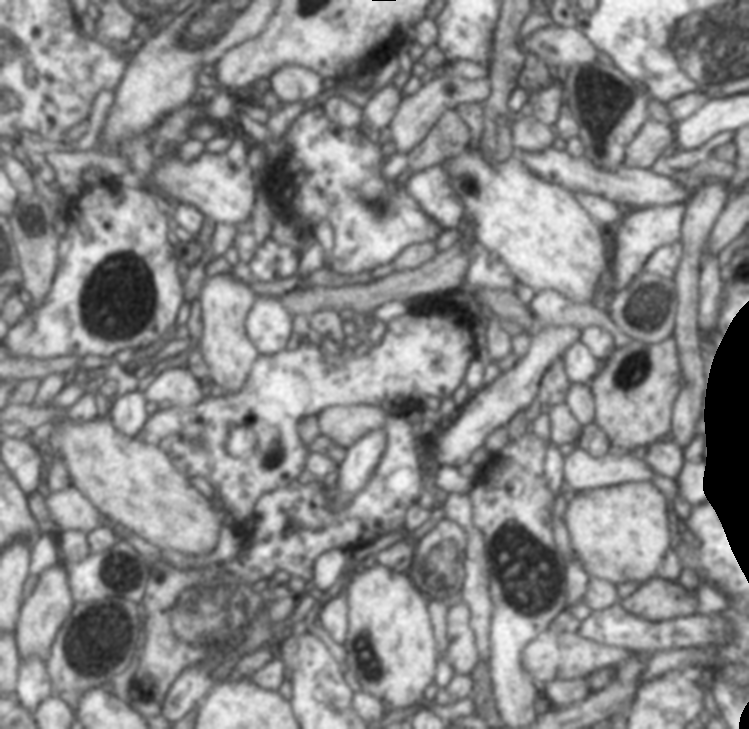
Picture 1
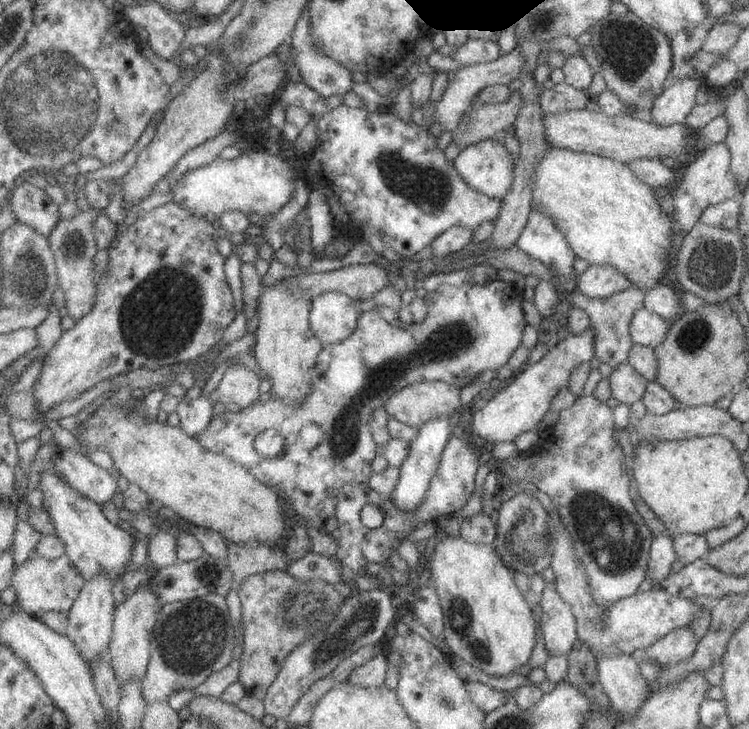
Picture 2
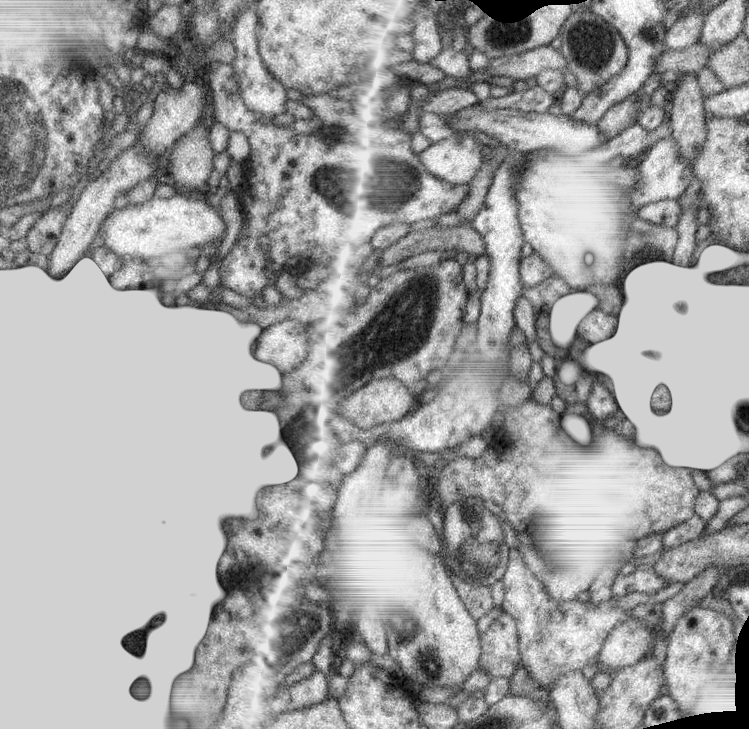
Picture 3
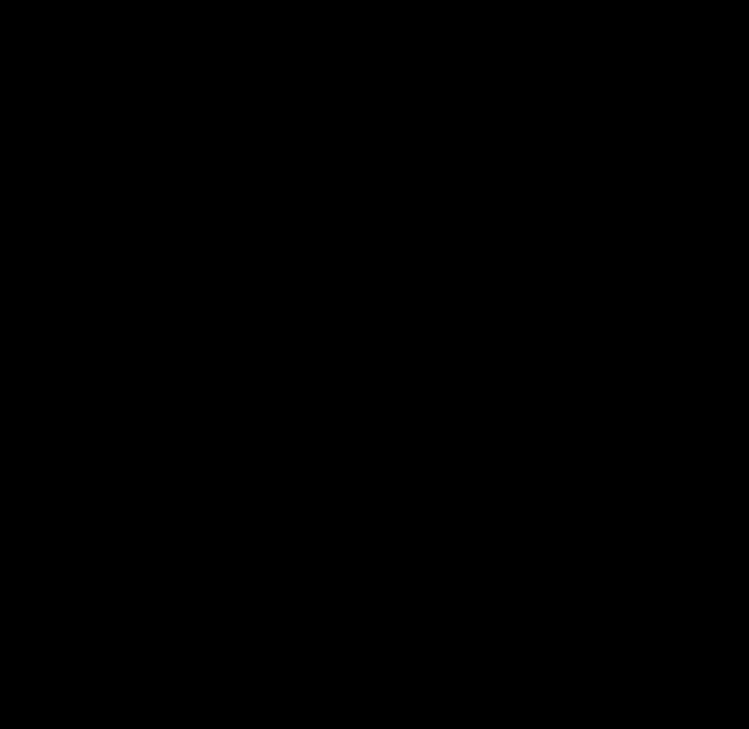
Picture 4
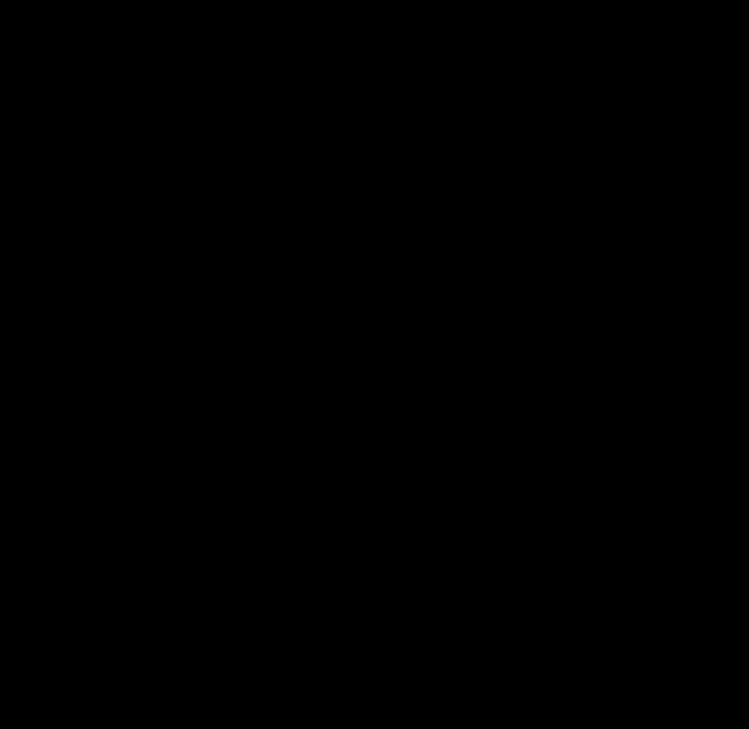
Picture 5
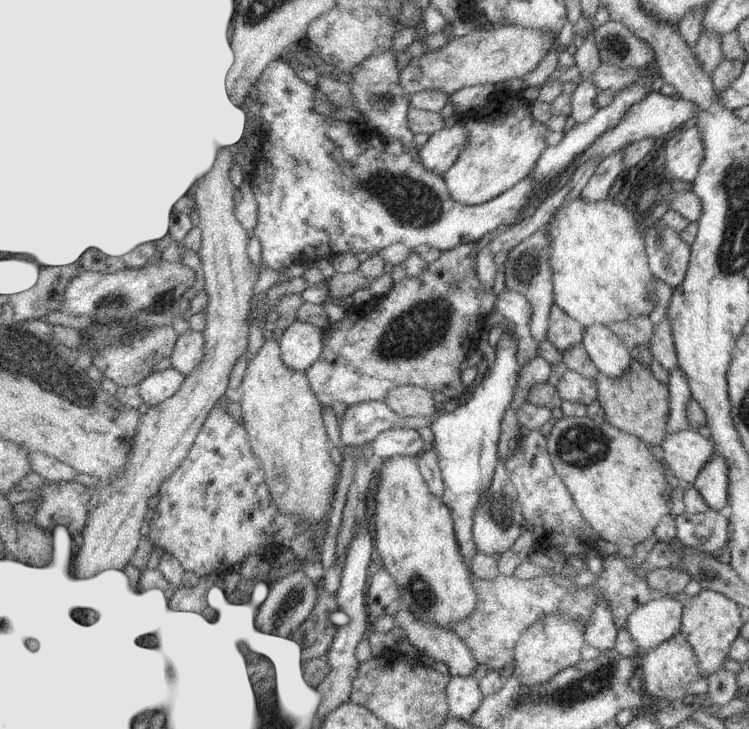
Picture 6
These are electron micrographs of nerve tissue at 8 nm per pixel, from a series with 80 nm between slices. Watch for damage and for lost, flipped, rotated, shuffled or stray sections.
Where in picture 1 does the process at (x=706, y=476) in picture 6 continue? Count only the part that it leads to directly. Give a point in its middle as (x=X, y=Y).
(x=695, y=481)

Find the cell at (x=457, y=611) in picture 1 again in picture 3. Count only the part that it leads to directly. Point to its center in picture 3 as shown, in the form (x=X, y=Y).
(x=500, y=644)

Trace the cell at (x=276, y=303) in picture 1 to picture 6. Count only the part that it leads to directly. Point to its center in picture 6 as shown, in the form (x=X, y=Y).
(x=303, y=344)

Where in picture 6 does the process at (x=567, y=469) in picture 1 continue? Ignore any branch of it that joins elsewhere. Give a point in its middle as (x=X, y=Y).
(x=684, y=454)

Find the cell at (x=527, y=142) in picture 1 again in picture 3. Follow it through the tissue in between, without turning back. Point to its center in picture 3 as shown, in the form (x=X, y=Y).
(x=531, y=100)

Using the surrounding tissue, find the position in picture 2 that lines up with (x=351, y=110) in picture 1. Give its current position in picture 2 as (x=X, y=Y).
(x=382, y=102)

